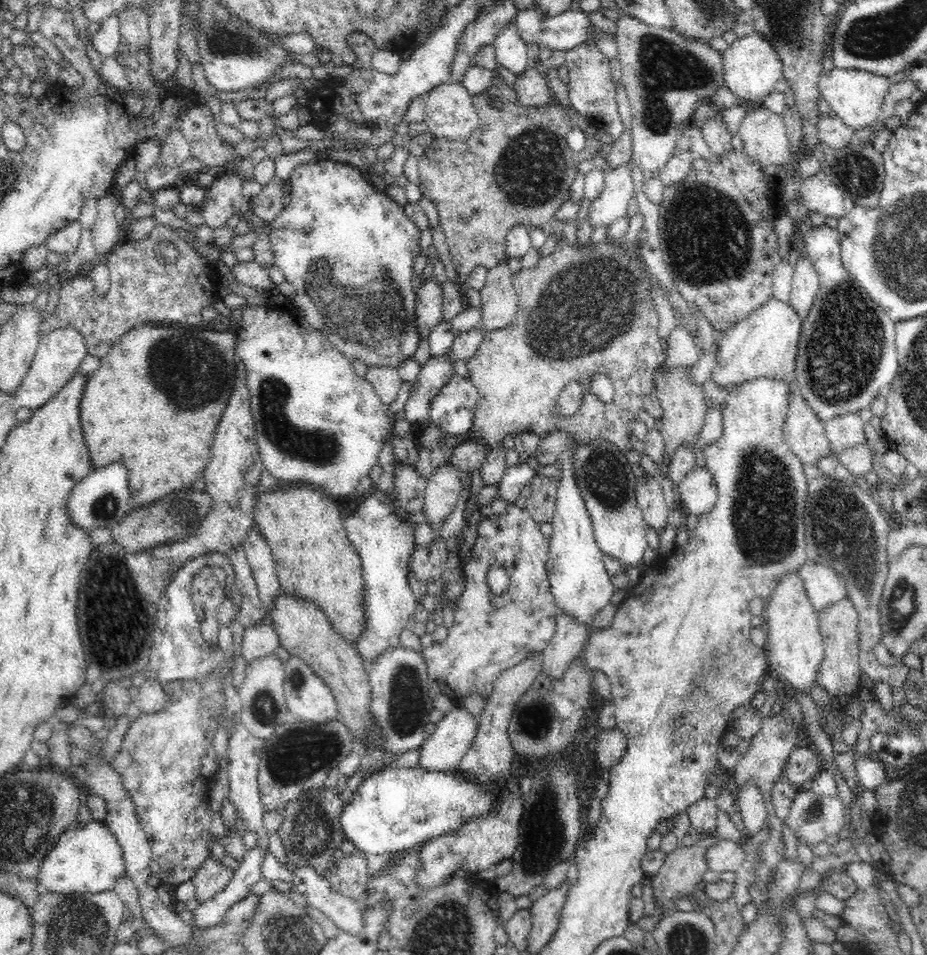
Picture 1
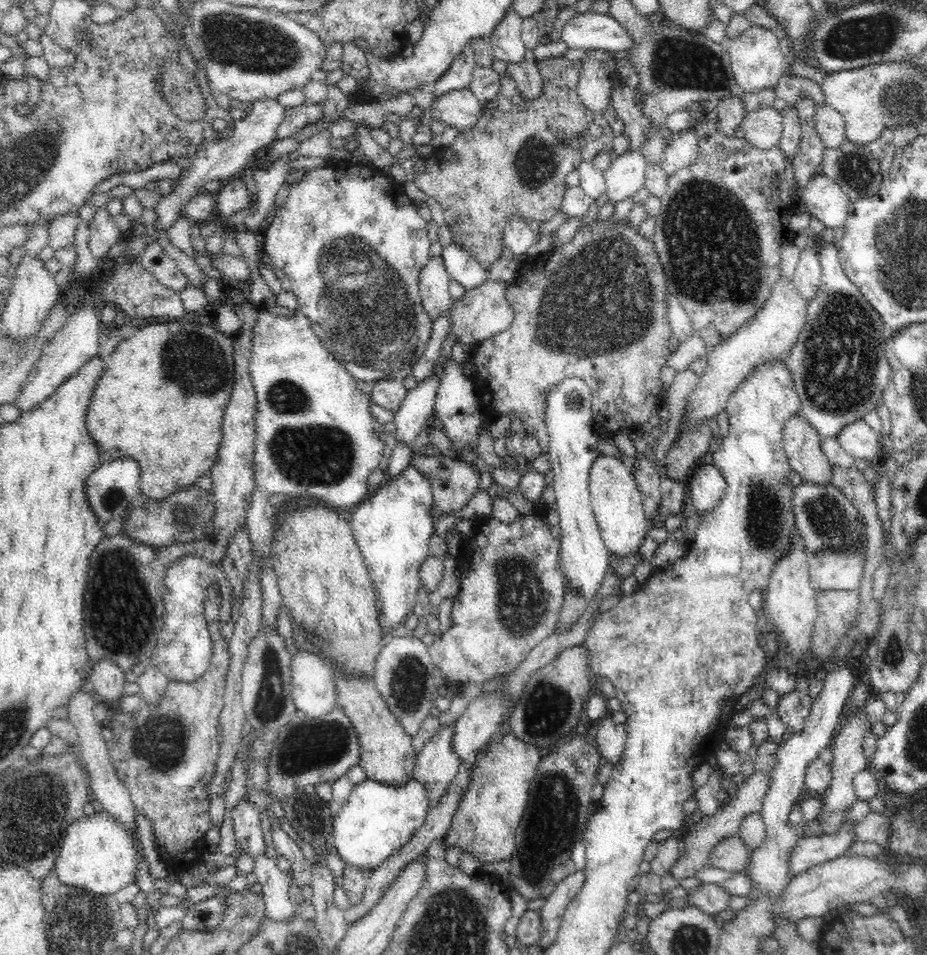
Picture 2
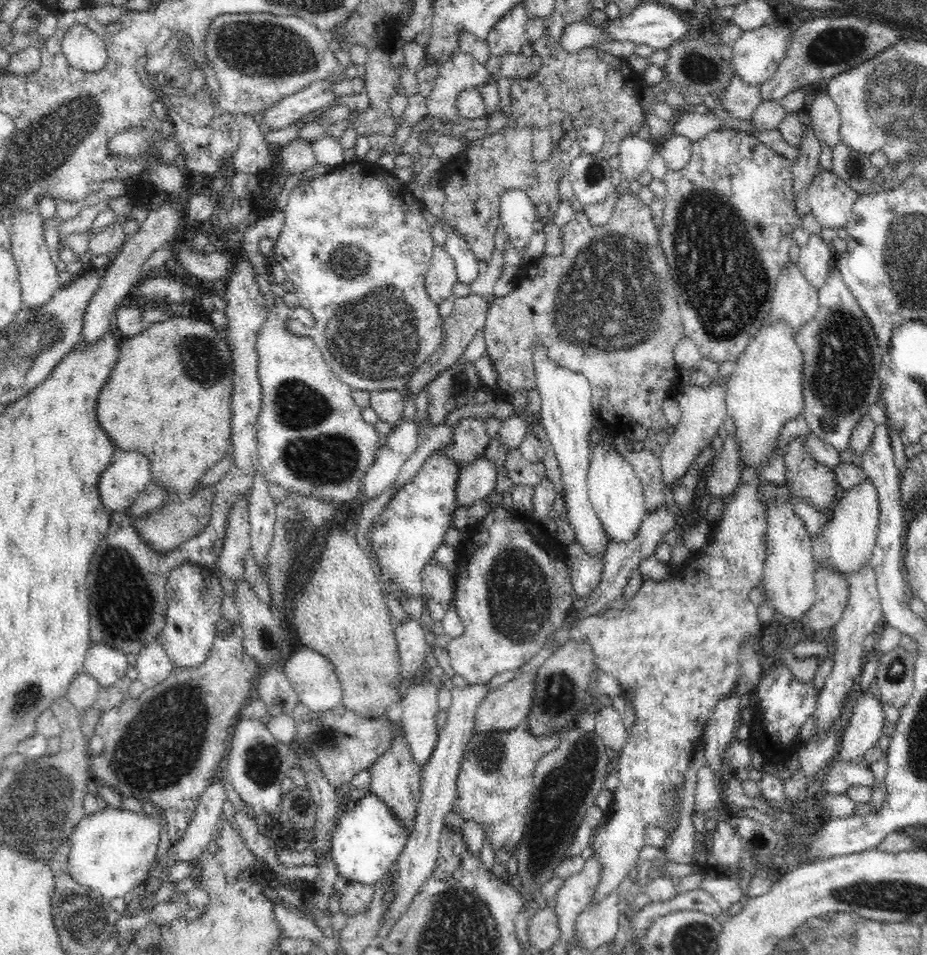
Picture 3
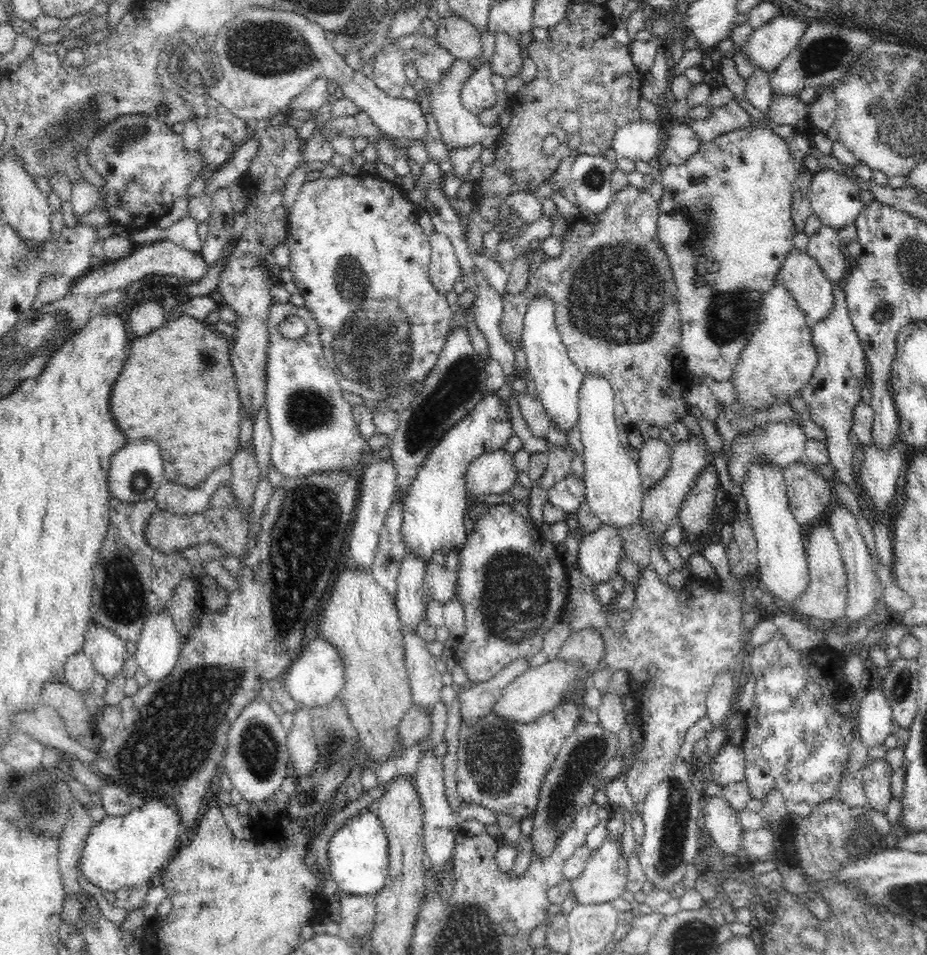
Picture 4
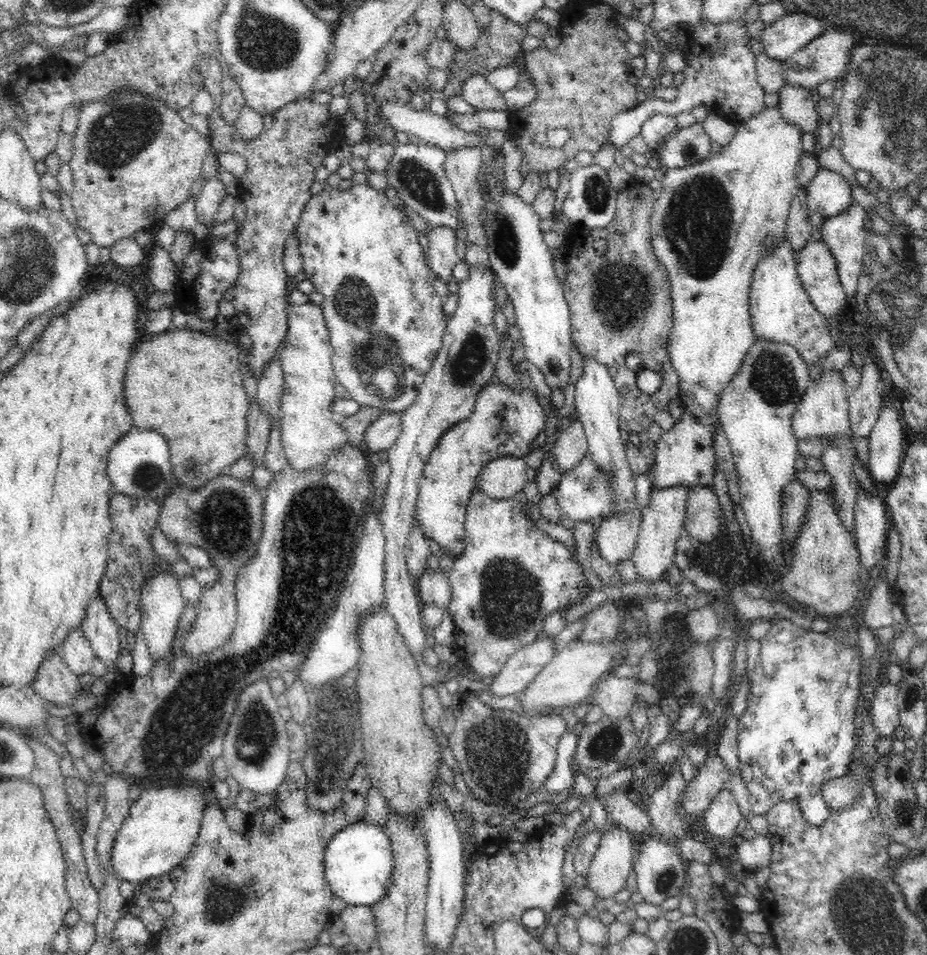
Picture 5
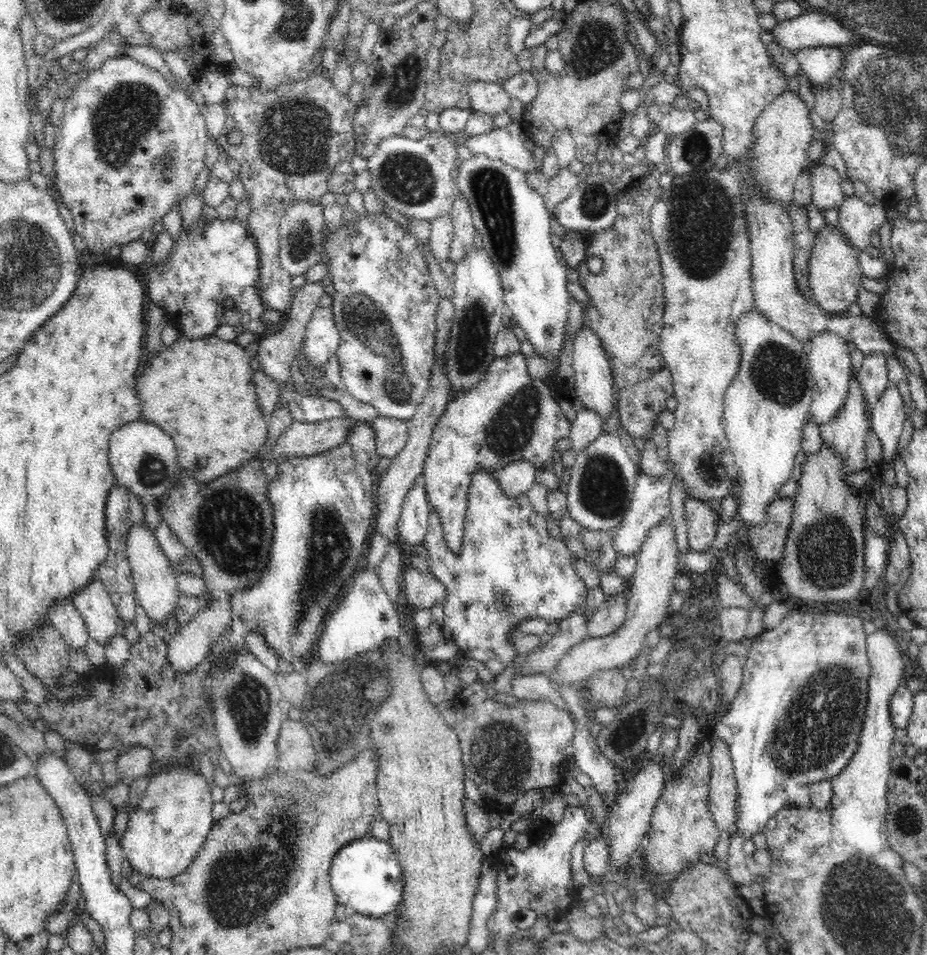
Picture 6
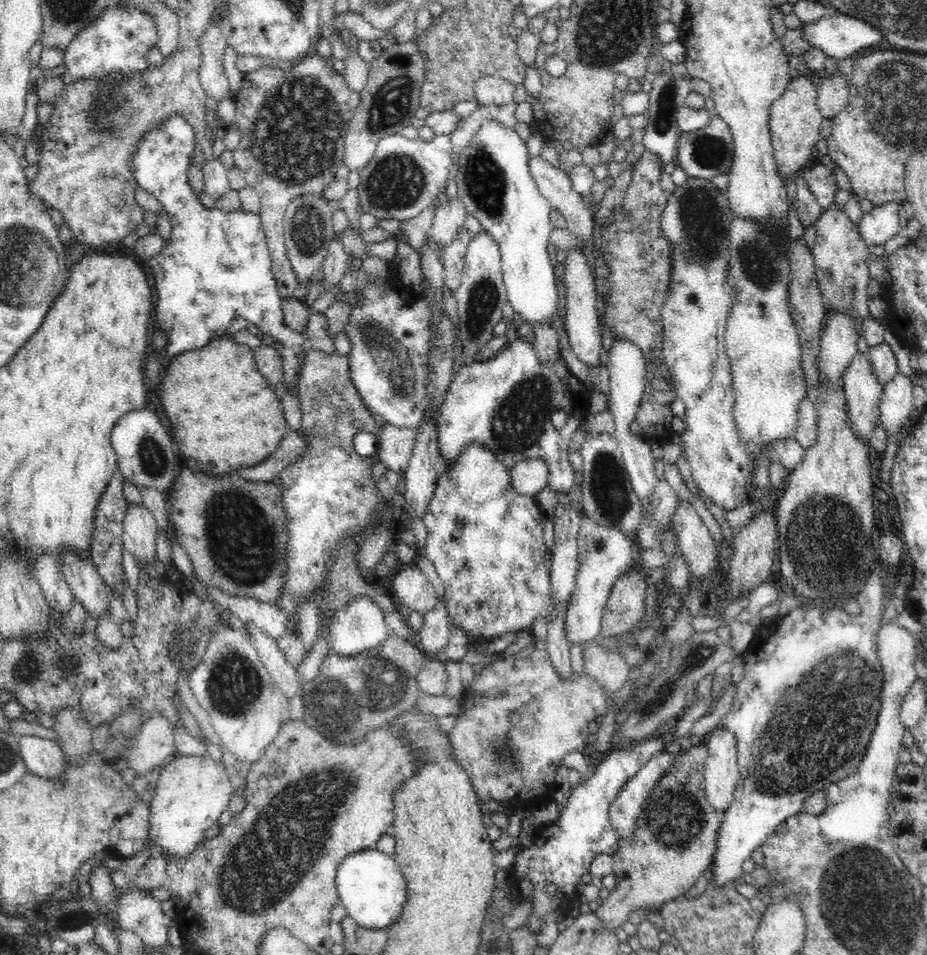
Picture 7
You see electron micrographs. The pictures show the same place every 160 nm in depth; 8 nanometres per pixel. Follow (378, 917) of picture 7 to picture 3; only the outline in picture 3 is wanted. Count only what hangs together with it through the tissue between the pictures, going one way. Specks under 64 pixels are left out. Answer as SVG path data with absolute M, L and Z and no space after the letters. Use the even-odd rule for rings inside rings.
M370 792L348 806L339 815L331 840L331 856L338 872L348 881L362 885L378 882L392 870L394 862L408 840L408 829L396 819L396 813L376 794Z

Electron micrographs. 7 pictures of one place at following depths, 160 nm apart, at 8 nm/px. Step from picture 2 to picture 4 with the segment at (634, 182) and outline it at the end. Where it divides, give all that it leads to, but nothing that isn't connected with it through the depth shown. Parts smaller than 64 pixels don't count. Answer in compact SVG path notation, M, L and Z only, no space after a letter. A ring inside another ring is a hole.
M643 118L621 126L614 135L611 148L628 160L646 162L661 156L659 130L666 127L660 120L655 122Z

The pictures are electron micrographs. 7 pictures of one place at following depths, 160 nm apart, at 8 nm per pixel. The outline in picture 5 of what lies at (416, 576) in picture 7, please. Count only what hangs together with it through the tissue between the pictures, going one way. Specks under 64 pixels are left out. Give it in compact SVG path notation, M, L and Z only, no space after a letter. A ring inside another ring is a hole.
M427 568L414 582L422 606L436 605L444 609L450 604L453 586L444 571Z

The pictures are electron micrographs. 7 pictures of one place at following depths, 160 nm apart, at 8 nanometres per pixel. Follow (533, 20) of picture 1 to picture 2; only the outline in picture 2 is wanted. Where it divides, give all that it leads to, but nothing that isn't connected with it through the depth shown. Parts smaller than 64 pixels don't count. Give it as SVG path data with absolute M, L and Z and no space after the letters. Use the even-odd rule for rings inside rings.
M591 10L570 18L562 28L561 39L567 48L582 50L626 50L633 45L632 37L609 14Z

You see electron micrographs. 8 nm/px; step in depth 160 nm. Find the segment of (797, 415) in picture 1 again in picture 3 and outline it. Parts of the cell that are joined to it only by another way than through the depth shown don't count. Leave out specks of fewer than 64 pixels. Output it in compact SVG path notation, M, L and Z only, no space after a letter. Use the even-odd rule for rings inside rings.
M794 436L788 442L785 461L785 478L790 497L800 497L823 511L836 498L837 484L829 466L814 461L805 451L804 437Z

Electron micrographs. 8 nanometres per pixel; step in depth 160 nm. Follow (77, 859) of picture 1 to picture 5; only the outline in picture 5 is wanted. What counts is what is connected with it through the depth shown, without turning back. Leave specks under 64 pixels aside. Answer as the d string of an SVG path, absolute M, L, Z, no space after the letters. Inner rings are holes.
M171 782L164 788L144 789L138 800L131 804L129 815L116 833L110 853L109 870L120 880L126 880L138 886L140 883L162 876L174 869L190 852L200 830L204 809L214 798L215 795L209 785L192 784L191 782Z

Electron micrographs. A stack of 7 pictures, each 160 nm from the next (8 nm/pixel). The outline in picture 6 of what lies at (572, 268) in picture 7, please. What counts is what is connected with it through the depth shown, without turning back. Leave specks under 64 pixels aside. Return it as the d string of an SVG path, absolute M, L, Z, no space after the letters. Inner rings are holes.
M582 326L573 340L575 384L572 388L579 400L582 401L583 406L597 412L602 422L608 420L612 414L616 414L614 410L614 392L612 391L613 374L610 367L607 354L596 333Z

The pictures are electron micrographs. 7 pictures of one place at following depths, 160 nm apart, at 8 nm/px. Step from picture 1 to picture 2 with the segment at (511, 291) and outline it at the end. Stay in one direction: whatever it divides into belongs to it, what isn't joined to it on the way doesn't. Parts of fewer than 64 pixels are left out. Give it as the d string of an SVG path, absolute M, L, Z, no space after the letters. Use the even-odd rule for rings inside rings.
M502 279L497 281L484 281L480 286L467 290L458 300L454 300L453 306L449 311L451 335L453 336L454 342L457 340L462 345L479 344L483 340L494 336L494 334L505 331L513 321L513 311L511 303L506 299L508 283Z

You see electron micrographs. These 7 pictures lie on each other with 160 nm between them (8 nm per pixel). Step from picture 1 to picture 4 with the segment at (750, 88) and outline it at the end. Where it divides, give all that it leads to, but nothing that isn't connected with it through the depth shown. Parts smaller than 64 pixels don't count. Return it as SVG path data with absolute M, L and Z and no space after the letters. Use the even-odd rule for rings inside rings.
M778 14L748 37L742 52L756 69L771 73L797 47L806 27L798 18Z

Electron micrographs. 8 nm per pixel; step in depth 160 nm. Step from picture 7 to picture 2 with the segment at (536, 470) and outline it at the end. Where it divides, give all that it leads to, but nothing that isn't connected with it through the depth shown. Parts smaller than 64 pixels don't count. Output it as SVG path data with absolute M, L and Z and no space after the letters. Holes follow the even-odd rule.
M439 453L436 456L422 455L413 460L413 466L428 479L431 484L434 507L439 508L444 515L452 510L460 510L466 506L473 494L479 490L480 473L476 466L470 466L456 458L444 456Z

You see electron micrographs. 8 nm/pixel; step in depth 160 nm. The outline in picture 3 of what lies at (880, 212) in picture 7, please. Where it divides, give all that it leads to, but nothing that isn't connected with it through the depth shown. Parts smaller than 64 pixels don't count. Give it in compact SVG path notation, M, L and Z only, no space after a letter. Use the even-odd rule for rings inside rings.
M810 235L806 246L802 246L797 260L805 279L814 287L820 288L828 278L829 270L836 263L837 255L819 235Z

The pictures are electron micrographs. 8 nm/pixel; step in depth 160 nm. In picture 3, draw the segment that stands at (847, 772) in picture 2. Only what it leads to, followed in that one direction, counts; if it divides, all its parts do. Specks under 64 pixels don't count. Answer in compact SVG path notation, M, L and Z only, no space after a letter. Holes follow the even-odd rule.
M872 689L865 693L855 699L848 728L839 742L840 750L834 756L836 761L861 762L868 750L878 747L886 720L883 704L877 694L872 694Z

